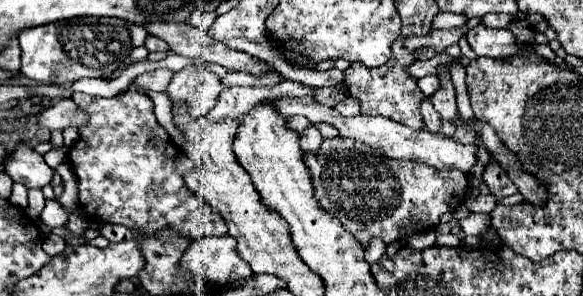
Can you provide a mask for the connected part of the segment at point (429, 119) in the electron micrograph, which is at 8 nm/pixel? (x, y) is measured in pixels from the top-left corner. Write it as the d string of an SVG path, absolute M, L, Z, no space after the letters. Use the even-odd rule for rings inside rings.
M428 99L422 103L422 117L424 117L426 129L430 129L432 133L440 133L442 119L440 119L440 115L436 113L436 109L432 107L432 103Z

